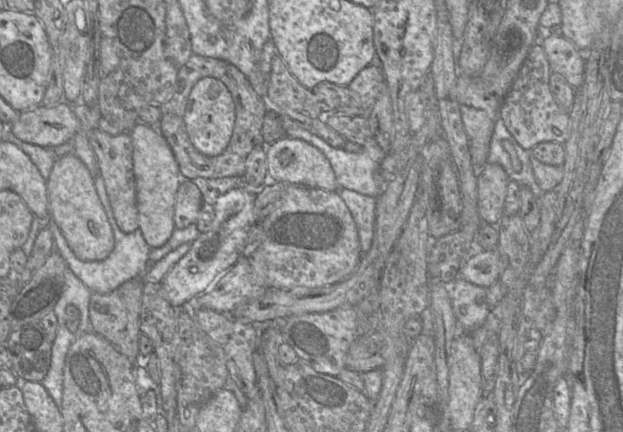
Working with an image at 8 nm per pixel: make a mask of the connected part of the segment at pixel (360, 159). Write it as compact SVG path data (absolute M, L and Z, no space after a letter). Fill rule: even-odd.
M281 113L281 116L283 118L285 136L298 138L310 143L327 157L335 173L336 182L339 187L350 189L376 199L383 192L386 182L381 181L379 169L380 163L386 153L382 150L374 137L365 142L360 152L350 152L344 148L335 148L331 146L321 137L311 132L308 128L288 115Z

